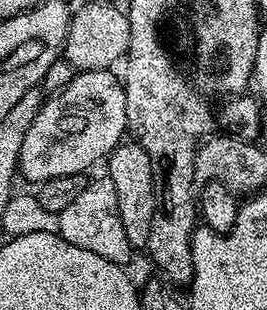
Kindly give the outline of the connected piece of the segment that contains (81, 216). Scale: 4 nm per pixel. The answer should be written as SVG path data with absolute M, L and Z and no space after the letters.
M92 178L81 194L70 203L59 217L57 234L73 245L81 245L81 249L89 249L89 253L97 253L97 257L105 257L105 261L113 261L127 265L133 254L129 237L125 237L125 225L121 225L121 213L117 205L117 189L113 189L110 179Z

